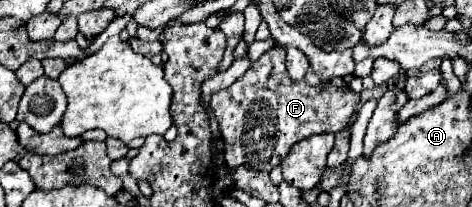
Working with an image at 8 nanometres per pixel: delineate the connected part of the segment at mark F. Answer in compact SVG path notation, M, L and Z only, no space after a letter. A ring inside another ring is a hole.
M285 47L269 50L256 62L229 88L215 92L209 102L219 122L219 130L225 142L225 162L229 168L245 166L249 170L271 172L275 166L279 166L287 158L287 152L291 152L293 144L297 144L305 136L341 132L347 126L349 116L359 110L361 96L355 92L349 92L347 88L295 84L288 76Z

